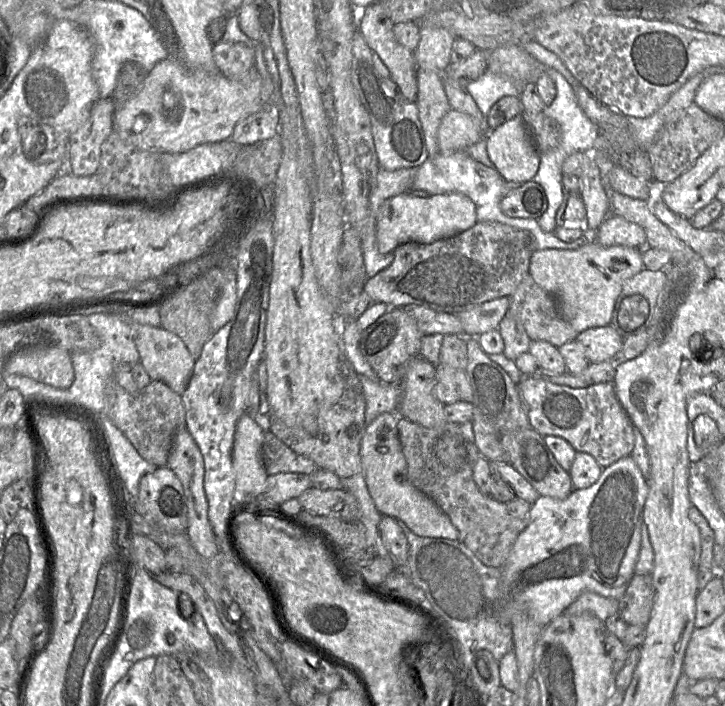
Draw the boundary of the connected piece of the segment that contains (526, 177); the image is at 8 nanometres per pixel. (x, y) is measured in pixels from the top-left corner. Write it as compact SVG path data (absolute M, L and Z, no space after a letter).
M521 114L482 138L486 138L488 156L506 182L524 183L534 178L540 152Z

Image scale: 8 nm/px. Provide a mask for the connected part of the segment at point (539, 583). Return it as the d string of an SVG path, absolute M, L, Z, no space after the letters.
M630 455L602 469L595 484L581 490L574 489L563 500L540 496L532 505L524 530L515 540L501 566L497 599L497 618L510 624L511 616L524 612L537 625L544 627L584 592L619 600L633 577L641 546L641 526L648 482Z

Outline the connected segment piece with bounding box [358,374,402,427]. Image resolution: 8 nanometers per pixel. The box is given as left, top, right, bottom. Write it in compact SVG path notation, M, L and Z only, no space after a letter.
M358 374L366 402L365 426L370 425L382 413L396 413L402 395L400 383L375 382Z

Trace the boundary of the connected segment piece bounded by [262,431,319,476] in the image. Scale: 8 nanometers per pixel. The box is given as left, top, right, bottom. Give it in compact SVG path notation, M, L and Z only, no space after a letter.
M270 431L265 433L262 463L268 476L279 473L310 475L319 469L311 459L294 452Z

